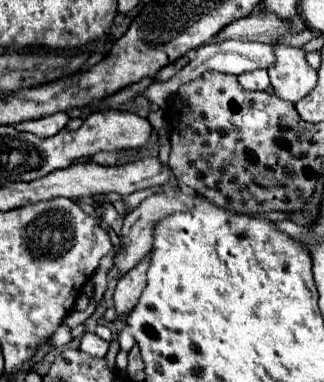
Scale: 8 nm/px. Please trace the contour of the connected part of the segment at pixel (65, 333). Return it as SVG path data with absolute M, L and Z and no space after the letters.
M63 323L63 325L59 327L59 331L55 331L55 333L53 333L53 347L67 345L71 339L73 339L73 337L71 337L71 329Z

